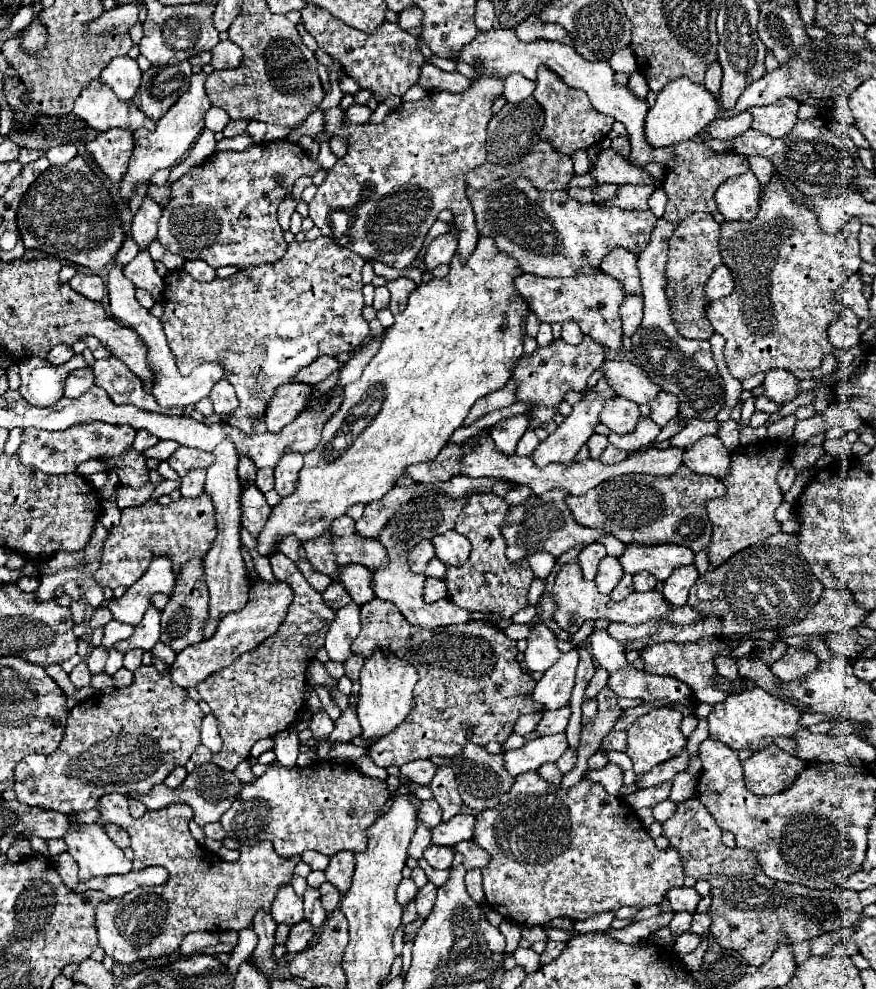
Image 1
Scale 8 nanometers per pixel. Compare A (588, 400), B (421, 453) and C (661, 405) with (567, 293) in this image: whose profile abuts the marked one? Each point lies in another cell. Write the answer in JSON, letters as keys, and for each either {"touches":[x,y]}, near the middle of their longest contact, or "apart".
{"A":"apart","B":{"touches":[520,293]},"C":"apart"}

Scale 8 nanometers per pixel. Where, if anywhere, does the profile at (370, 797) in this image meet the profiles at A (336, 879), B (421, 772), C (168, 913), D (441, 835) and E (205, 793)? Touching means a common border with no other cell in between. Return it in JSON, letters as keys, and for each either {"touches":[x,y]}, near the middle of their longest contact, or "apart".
{"A":{"touches":[343,850]},"B":"apart","C":{"touches":[273,847]},"D":"apart","E":{"touches":[232,803]}}

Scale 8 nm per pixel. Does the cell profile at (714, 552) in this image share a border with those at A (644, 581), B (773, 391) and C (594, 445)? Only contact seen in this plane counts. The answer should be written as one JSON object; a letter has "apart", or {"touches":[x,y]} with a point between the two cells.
{"A":"apart","B":"apart","C":"apart"}

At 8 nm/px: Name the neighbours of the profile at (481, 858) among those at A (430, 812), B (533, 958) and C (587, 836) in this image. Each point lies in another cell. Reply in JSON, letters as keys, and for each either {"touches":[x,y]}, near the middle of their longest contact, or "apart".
{"A":"apart","B":"apart","C":{"touches":[484,850]}}

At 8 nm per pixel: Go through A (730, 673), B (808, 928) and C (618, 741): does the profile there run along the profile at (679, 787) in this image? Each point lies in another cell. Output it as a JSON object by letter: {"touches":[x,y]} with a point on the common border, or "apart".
{"A":"apart","B":{"touches":[686,799]},"C":"apart"}

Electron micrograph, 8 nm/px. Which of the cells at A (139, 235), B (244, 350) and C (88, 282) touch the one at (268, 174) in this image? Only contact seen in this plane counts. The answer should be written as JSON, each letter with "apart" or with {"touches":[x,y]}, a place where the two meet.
{"A":{"touches":[157,222]},"B":{"touches":[266,263]},"C":"apart"}

